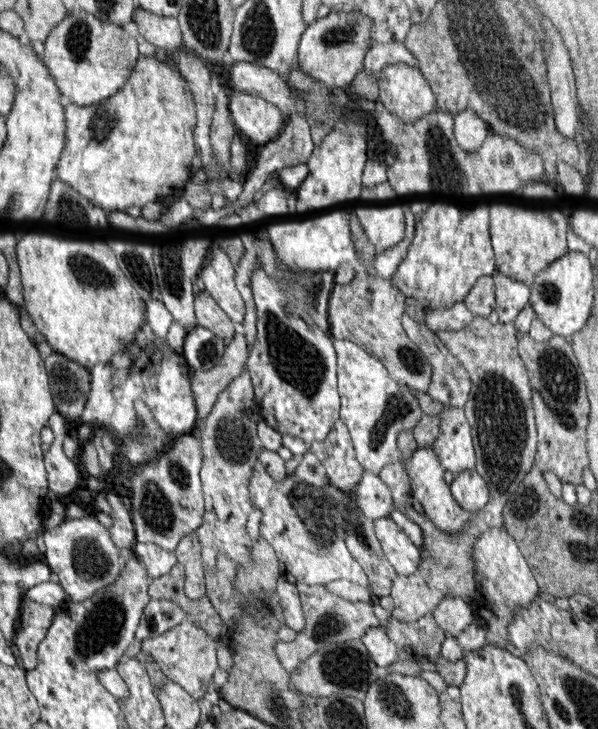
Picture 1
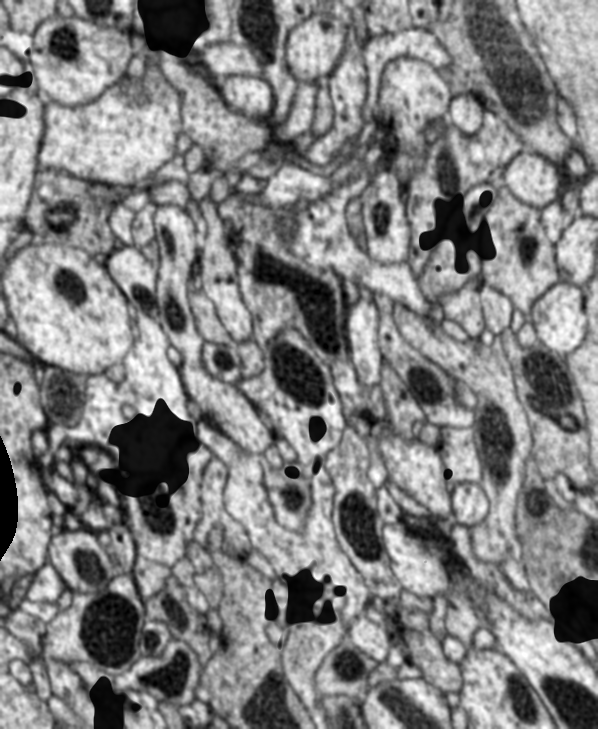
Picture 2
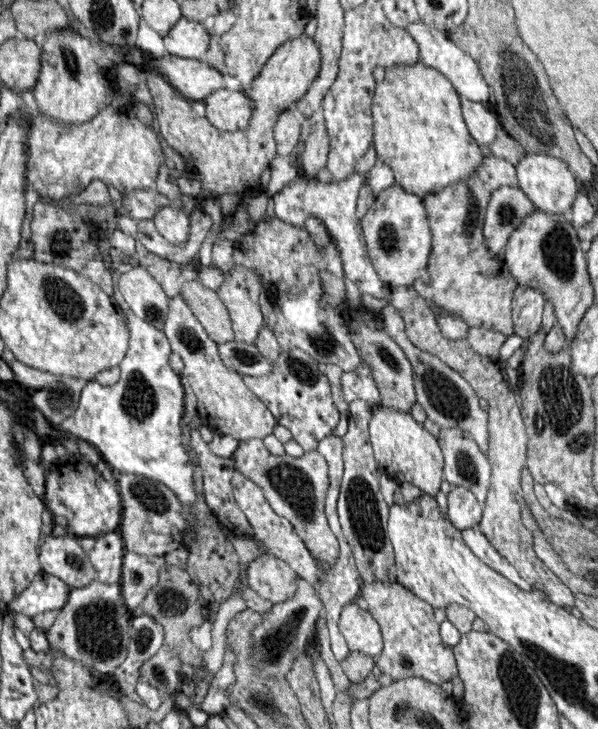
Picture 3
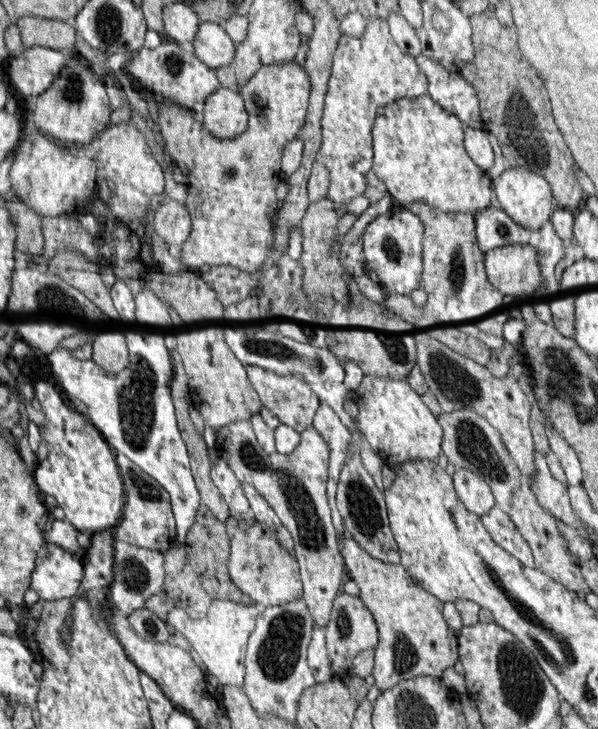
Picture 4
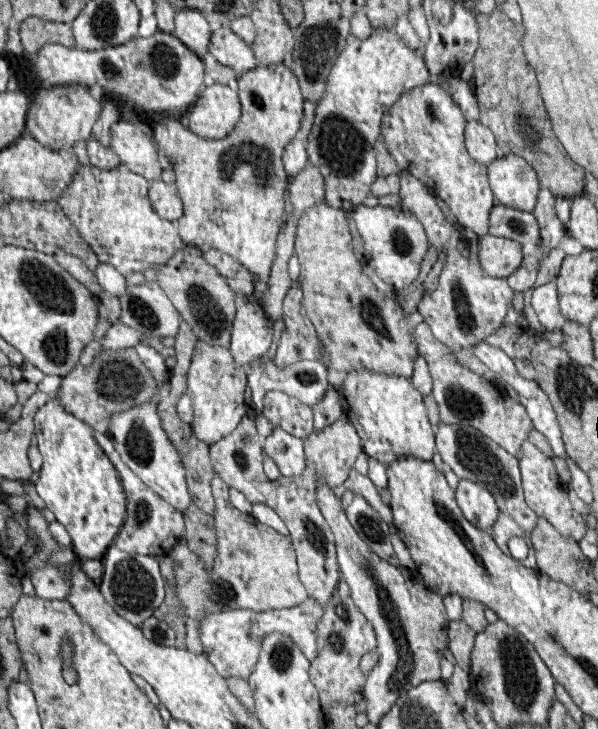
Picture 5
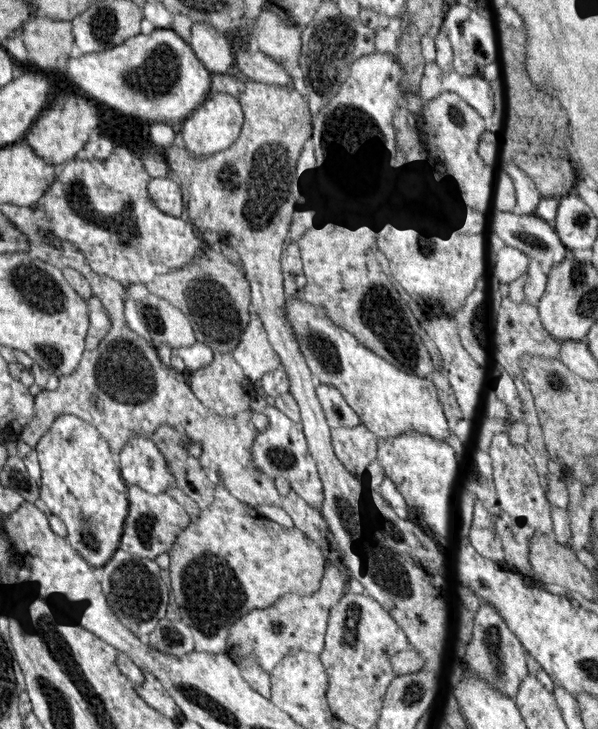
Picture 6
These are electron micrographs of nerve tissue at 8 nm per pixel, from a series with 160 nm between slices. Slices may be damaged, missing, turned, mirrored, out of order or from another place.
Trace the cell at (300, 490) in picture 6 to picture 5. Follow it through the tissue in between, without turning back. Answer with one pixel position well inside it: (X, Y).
(288, 452)

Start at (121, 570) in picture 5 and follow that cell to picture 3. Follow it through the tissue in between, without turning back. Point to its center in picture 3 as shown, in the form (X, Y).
(141, 575)

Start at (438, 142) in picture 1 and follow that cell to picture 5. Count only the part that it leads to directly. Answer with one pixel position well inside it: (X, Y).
(468, 306)

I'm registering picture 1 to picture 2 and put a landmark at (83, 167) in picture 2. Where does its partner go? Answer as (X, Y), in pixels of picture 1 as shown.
(90, 193)

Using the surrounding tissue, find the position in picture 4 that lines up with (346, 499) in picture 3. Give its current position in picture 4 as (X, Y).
(340, 491)

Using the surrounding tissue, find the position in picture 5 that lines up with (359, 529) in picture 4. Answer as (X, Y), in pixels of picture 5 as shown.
(360, 539)

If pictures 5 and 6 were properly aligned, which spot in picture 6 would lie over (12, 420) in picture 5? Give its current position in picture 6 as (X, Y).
(14, 420)

